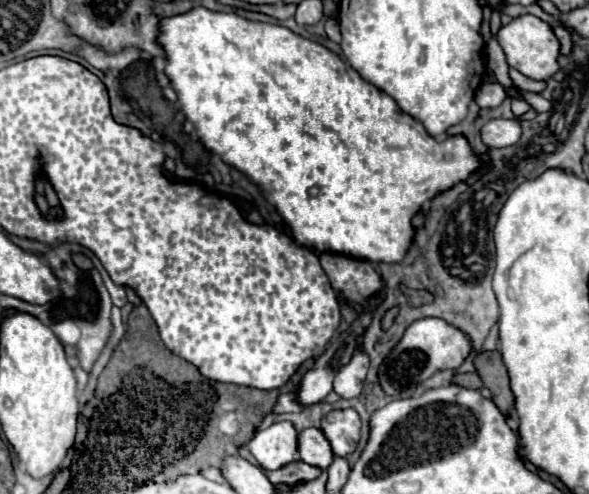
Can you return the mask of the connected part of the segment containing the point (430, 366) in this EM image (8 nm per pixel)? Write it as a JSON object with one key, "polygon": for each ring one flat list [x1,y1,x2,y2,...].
{"polygon":[[420,318,404,330,400,342,390,350,390,354,382,362,378,370,380,386,388,396,400,396,402,392,414,388,418,382,428,380,438,370,456,370,470,354,470,350,470,340,456,326,444,322,442,318]]}

